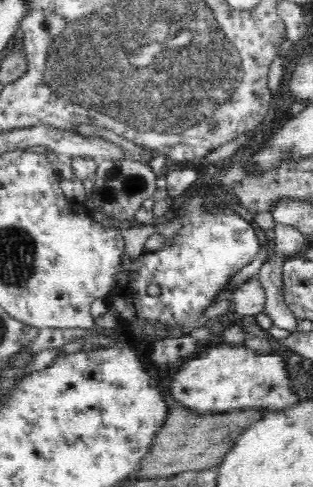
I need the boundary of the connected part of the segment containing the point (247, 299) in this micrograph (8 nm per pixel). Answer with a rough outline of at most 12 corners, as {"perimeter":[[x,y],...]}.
{"perimeter":[[251,277],[231,292],[237,316],[265,313],[267,297]]}

